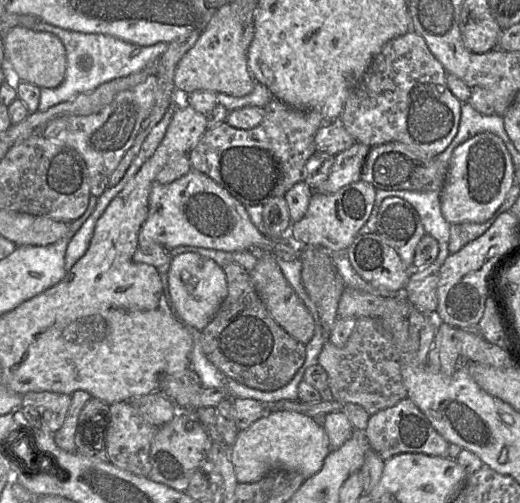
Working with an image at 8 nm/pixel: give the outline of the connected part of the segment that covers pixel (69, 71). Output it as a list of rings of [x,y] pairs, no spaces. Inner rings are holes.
[[[47,22],[35,24],[31,29],[55,34],[63,42],[66,50],[66,74],[63,82],[55,88],[42,87],[37,111],[49,108],[73,99],[75,96],[94,91],[100,85],[114,79],[129,76],[142,70],[149,63],[158,60],[168,49],[169,43],[159,42],[151,46],[140,46],[106,34],[85,34],[70,31]],[[88,56],[92,67],[88,71],[80,68],[79,61]]]

